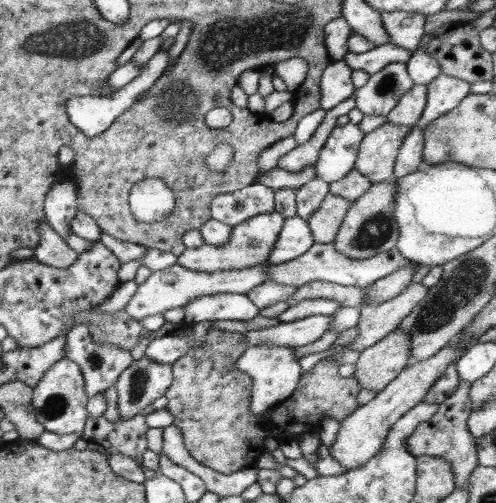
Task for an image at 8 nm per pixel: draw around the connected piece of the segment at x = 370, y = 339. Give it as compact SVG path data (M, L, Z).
M421 283L411 285L398 297L381 305L364 306L360 309L356 338L349 344L350 350L362 352L395 331L406 315L427 295Z

